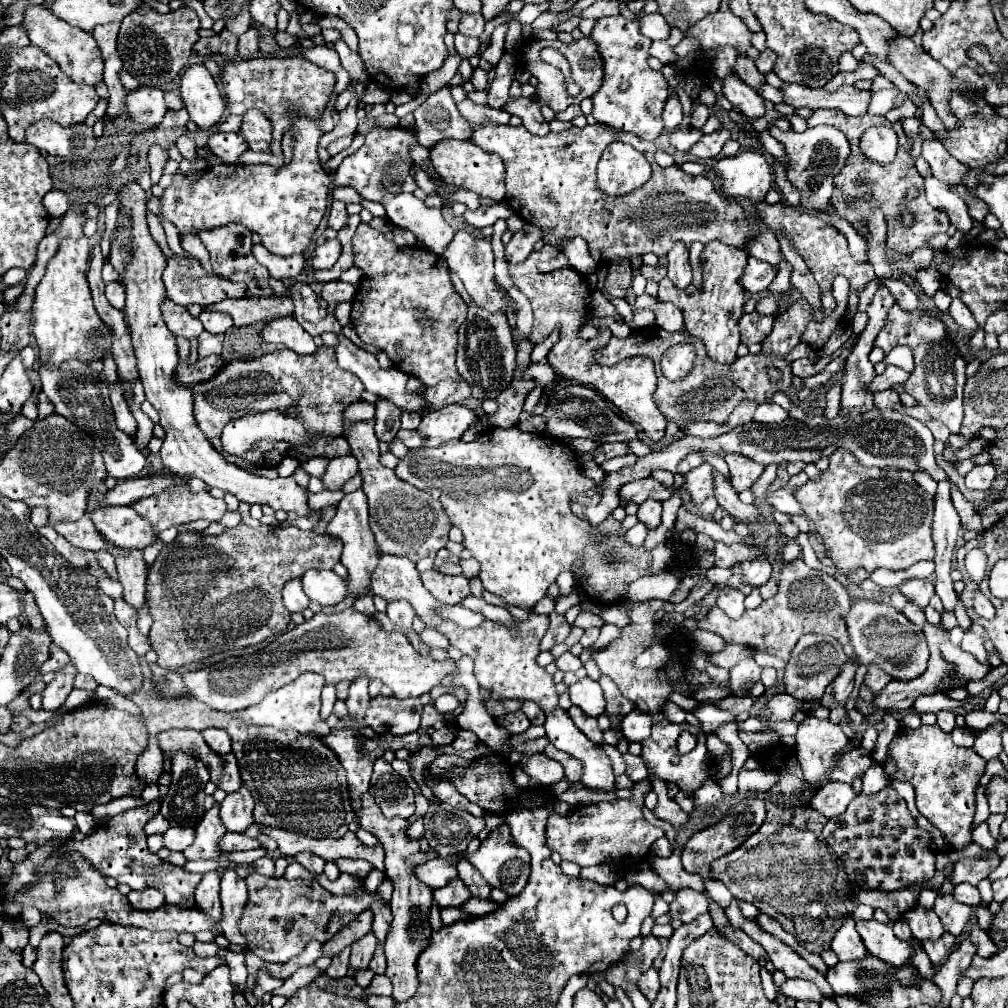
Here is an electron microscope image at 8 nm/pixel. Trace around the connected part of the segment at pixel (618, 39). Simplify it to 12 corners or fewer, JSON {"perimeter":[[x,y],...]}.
{"perimeter":[[598,20],[596,122],[656,140],[668,82],[638,20]]}

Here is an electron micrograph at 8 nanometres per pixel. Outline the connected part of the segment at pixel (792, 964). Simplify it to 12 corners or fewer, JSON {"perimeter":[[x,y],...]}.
{"perimeter":[[738,900],[726,912],[734,928],[744,930],[766,950],[772,964],[788,978],[806,978],[822,992],[834,990],[790,946],[744,918]]}

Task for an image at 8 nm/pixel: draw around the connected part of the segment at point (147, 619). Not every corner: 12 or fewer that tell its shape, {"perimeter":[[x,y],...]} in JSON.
{"perimeter":[[145,602],[137,621],[141,633],[149,633],[153,624]]}

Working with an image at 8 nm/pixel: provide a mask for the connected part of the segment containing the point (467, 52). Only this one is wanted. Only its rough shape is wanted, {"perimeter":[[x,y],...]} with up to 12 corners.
{"perimeter":[[456,34],[456,52],[470,58],[480,48],[478,38]]}

